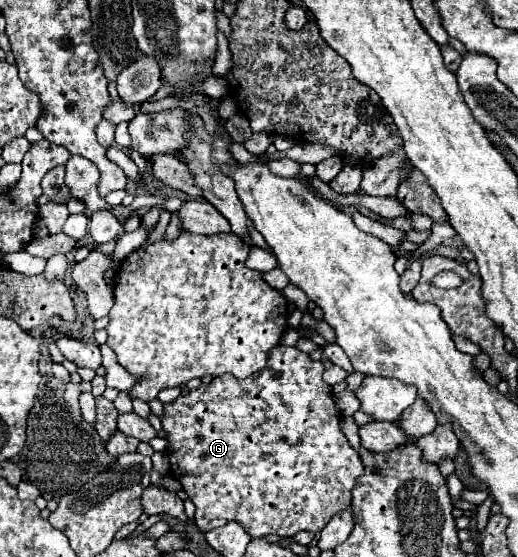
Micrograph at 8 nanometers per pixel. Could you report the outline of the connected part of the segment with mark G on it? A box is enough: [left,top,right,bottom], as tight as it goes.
[162,346,364,538]

